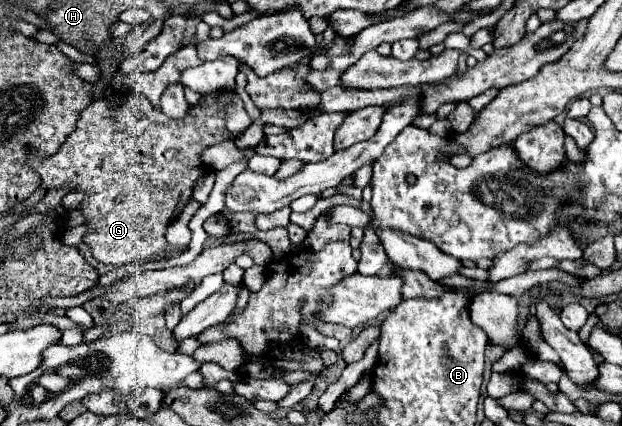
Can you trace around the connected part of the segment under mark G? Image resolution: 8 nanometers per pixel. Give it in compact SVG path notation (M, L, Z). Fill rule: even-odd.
M129 92L115 106L113 102L103 98L91 102L77 120L75 132L63 142L63 146L53 156L41 156L35 150L29 150L27 164L41 178L39 188L43 190L83 190L87 196L79 204L79 212L85 218L87 234L85 244L91 248L91 254L97 262L109 266L123 264L139 264L153 256L167 252L167 228L181 216L183 208L193 198L195 184L211 172L211 168L203 162L201 154L223 140L227 140L225 130L225 112L227 102L231 102L231 92L211 92L211 96L201 96L201 104L189 106L189 112L183 118L168 118L161 111L155 110L151 102L137 92Z

